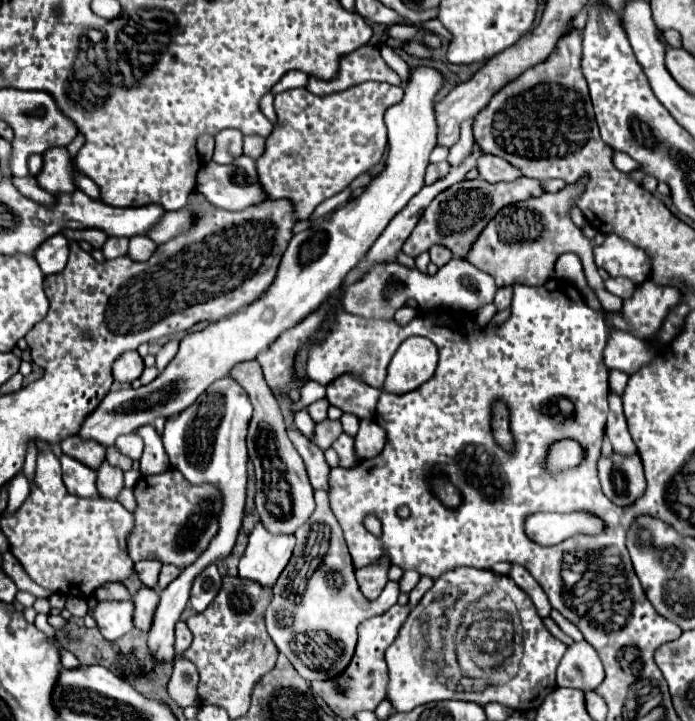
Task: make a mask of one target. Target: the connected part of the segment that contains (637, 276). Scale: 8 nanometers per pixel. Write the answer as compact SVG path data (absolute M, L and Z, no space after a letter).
M609 234L605 242L593 250L593 256L599 268L607 270L611 276L627 276L635 284L643 284L651 274L647 254L617 234Z

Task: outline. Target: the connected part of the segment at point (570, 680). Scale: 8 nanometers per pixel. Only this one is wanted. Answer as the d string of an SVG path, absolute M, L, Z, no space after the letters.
M581 640L567 648L557 668L557 686L597 688L603 682L603 664L589 642Z

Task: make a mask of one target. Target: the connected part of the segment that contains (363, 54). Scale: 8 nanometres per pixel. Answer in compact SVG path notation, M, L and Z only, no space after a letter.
M365 44L363 48L357 48L351 54L341 56L339 70L333 80L317 80L317 76L309 76L307 88L313 94L331 94L335 90L345 90L365 80L381 80L393 86L401 84L397 72L393 72L381 58L379 46L373 44Z

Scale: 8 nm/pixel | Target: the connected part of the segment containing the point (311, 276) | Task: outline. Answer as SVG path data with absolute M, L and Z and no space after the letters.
M417 66L411 70L409 80L403 86L401 102L393 104L385 112L385 126L389 132L389 156L383 172L371 180L367 190L333 212L331 218L315 222L309 230L291 238L283 260L279 264L277 278L269 290L249 304L245 310L227 318L211 322L199 332L189 332L179 342L177 356L169 366L147 386L123 388L109 392L101 404L83 420L77 432L83 440L95 440L109 448L117 436L135 432L143 424L153 424L157 418L171 418L191 406L215 380L229 376L235 364L255 360L265 352L285 330L299 324L305 316L315 312L345 280L347 272L355 268L369 252L379 232L385 230L389 220L423 188L425 168L429 156L437 144L437 122L433 102L441 92L445 78L431 66Z

